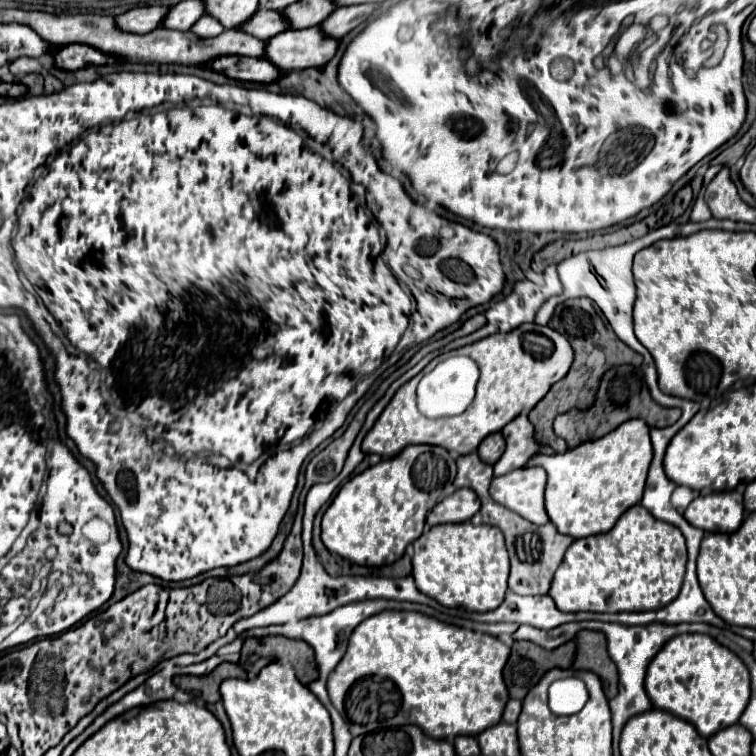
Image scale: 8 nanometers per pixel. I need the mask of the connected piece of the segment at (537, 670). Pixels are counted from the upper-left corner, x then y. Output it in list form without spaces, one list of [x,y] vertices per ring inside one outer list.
[[[512,641],[512,653],[504,667],[504,681],[510,697],[524,699],[530,687],[534,687],[534,683],[538,683],[548,669],[568,669],[574,659],[574,651],[574,641],[568,641],[552,651],[546,651],[530,641]]]

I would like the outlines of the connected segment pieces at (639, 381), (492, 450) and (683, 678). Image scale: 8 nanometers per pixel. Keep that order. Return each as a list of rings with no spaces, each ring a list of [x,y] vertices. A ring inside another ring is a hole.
[[[618,365],[618,367],[608,369],[602,375],[592,407],[570,409],[570,411],[558,415],[554,419],[554,433],[558,437],[562,437],[568,443],[568,447],[576,447],[584,441],[592,441],[596,437],[602,437],[602,435],[614,431],[620,423],[634,419],[634,417],[644,419],[650,427],[666,427],[666,425],[672,425],[680,417],[680,409],[666,409],[666,407],[658,405],[650,397],[650,391],[644,381],[644,373],[632,365]]]
[[[494,433],[494,435],[488,435],[486,439],[482,439],[482,443],[478,445],[478,455],[482,455],[482,459],[486,459],[486,463],[494,465],[500,459],[500,455],[504,453],[504,447],[506,447],[504,435]]]
[[[686,633],[672,637],[650,661],[646,693],[656,709],[670,711],[698,727],[702,737],[736,723],[750,699],[750,675],[746,665],[710,635]]]

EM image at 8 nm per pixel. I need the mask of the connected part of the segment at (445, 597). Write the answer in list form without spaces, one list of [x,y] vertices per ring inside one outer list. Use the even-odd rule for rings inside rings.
[[[464,521],[432,527],[414,541],[412,567],[416,587],[444,607],[490,611],[502,603],[508,591],[510,557],[502,531],[492,525],[472,525]]]

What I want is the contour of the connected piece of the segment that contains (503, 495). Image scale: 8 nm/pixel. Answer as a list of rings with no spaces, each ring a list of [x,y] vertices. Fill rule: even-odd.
[[[542,467],[514,469],[492,479],[490,497],[534,525],[546,525],[550,521],[544,509],[546,481],[548,475]]]

